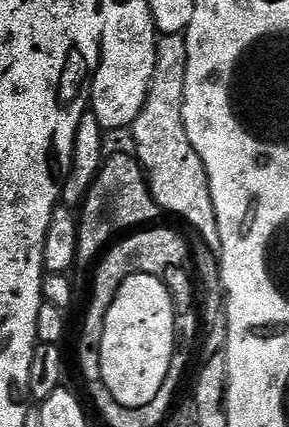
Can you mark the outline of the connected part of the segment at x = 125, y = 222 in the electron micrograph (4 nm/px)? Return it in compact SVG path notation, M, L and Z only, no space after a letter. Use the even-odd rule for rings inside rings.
M109 155L104 158L99 174L95 177L95 182L87 190L87 198L83 200L81 210L83 210L83 217L81 216L78 220L77 263L79 267L89 266L88 268L96 262L101 249L108 246L109 240L107 238L110 237L111 231L117 230L118 227L139 229L144 225L154 224L158 220L155 218L161 215L159 202L153 197L151 187L147 184L143 166L139 164L135 155ZM107 203L111 206L108 211ZM106 211L107 219L103 219L103 214Z

